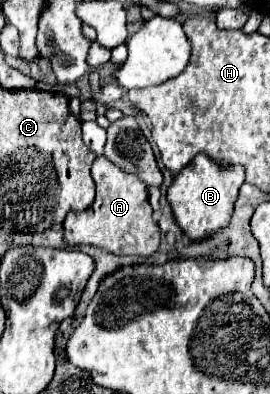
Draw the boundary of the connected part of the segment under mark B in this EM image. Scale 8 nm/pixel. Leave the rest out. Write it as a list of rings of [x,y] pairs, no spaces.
[[[199,155],[197,159],[193,159],[193,163],[189,163],[189,167],[181,169],[167,191],[167,201],[171,203],[175,221],[179,223],[183,233],[191,241],[201,241],[211,237],[213,231],[217,233],[225,229],[233,215],[233,205],[237,201],[243,181],[245,181],[245,173],[241,165],[213,163],[205,155]]]

